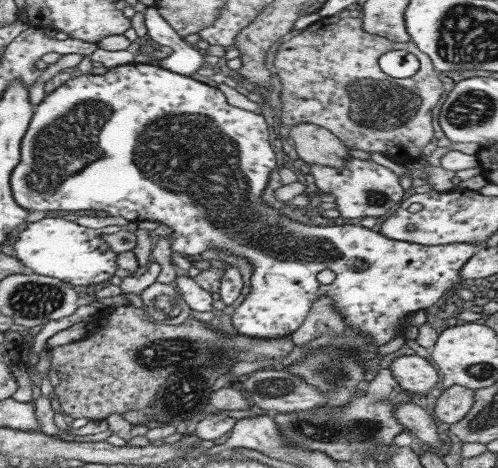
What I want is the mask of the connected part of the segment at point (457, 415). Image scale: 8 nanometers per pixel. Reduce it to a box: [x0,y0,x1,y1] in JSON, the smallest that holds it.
[433,386,474,423]

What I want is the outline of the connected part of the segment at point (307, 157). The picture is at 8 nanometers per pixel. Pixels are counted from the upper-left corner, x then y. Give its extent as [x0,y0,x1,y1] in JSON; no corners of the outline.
[290,124,349,168]

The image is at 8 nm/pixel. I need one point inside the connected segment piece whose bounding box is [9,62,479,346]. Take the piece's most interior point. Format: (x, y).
(141, 142)

